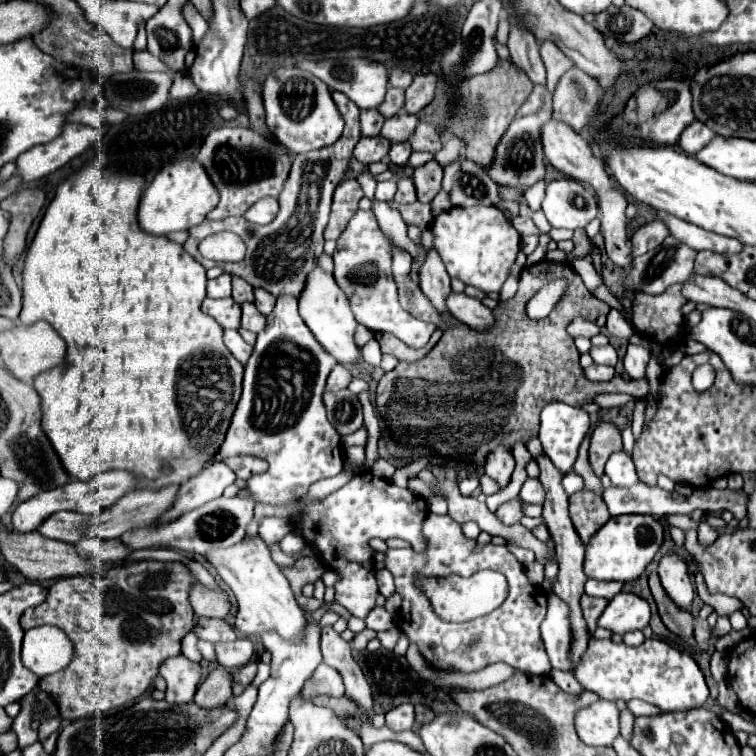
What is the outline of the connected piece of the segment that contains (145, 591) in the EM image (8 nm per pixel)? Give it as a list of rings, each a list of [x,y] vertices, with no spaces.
[[[140,561],[124,565],[120,569],[108,571],[104,579],[100,577],[66,577],[50,585],[48,599],[22,615],[22,627],[32,629],[40,625],[60,627],[74,643],[74,659],[68,667],[48,677],[42,677],[38,687],[50,695],[56,703],[62,719],[80,719],[92,713],[106,713],[110,709],[134,703],[144,691],[150,689],[152,679],[158,675],[158,667],[168,657],[180,655],[180,643],[194,625],[194,611],[188,603],[188,593],[196,577],[188,571],[184,563],[166,561]]]

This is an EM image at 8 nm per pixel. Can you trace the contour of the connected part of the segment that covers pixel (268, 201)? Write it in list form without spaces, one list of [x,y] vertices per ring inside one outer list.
[[[262,197],[244,213],[244,219],[256,225],[268,225],[270,221],[274,221],[276,215],[278,215],[278,199]]]

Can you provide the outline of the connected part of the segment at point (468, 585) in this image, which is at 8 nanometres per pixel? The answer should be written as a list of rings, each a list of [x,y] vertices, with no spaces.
[[[476,571],[470,577],[460,577],[460,575],[448,575],[448,577],[417,577],[416,584],[430,601],[432,609],[440,619],[452,621],[452,623],[462,623],[476,619],[480,615],[488,615],[500,603],[506,599],[506,577],[498,571]]]

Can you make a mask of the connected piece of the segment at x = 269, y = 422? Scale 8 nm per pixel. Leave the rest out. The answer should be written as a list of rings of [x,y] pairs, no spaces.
[[[278,295],[272,313],[268,315],[266,327],[256,339],[250,361],[244,369],[242,395],[232,415],[226,437],[216,455],[210,457],[210,465],[232,455],[254,455],[268,461],[268,471],[253,476],[248,481],[247,490],[240,490],[241,497],[256,497],[258,503],[292,503],[304,499],[308,487],[324,477],[334,477],[342,471],[342,443],[338,431],[326,419],[326,409],[322,403],[322,393],[326,387],[326,377],[330,375],[336,359],[316,341],[312,331],[306,327],[298,313],[298,301],[294,295]]]

